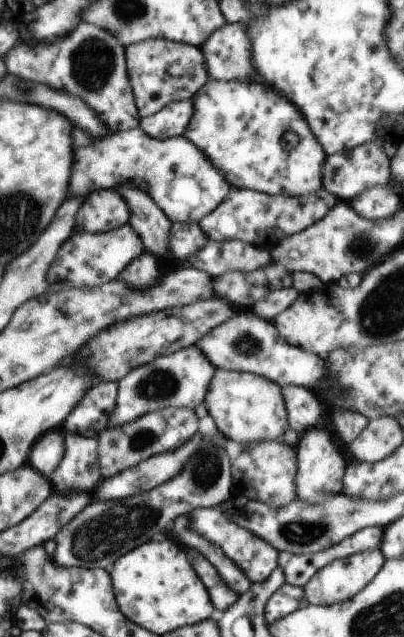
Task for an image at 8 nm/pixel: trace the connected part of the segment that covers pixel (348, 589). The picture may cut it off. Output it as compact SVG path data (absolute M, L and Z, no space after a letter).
M379 549L363 551L357 555L344 559L337 559L323 567L305 586L305 601L308 604L329 606L352 599L360 593L370 582L385 563L384 556Z

